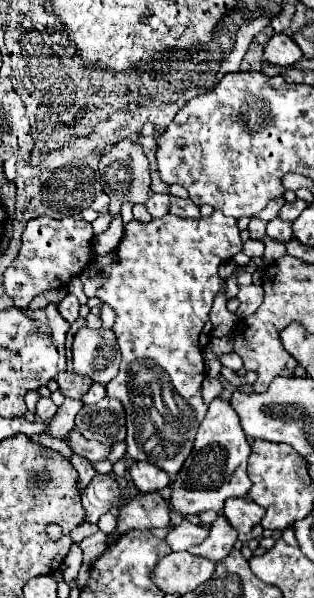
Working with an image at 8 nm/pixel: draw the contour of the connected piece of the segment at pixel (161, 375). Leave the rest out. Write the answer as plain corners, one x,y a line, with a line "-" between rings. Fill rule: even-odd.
217,210
211,218
199,220
187,220
173,214
165,216
165,220
151,220
149,224
133,220
125,226
125,236
117,246
119,262
103,270
107,280
97,296
117,312
111,330
117,336
123,356
117,378
107,384
107,396
121,400
125,408
127,454
133,460
143,460
165,470
171,478
177,476
181,464
191,454
197,428
207,414
207,404
201,396
201,382
205,378
203,348
211,340
209,312
213,298
225,286
217,268
221,262
241,252
241,244
237,220

